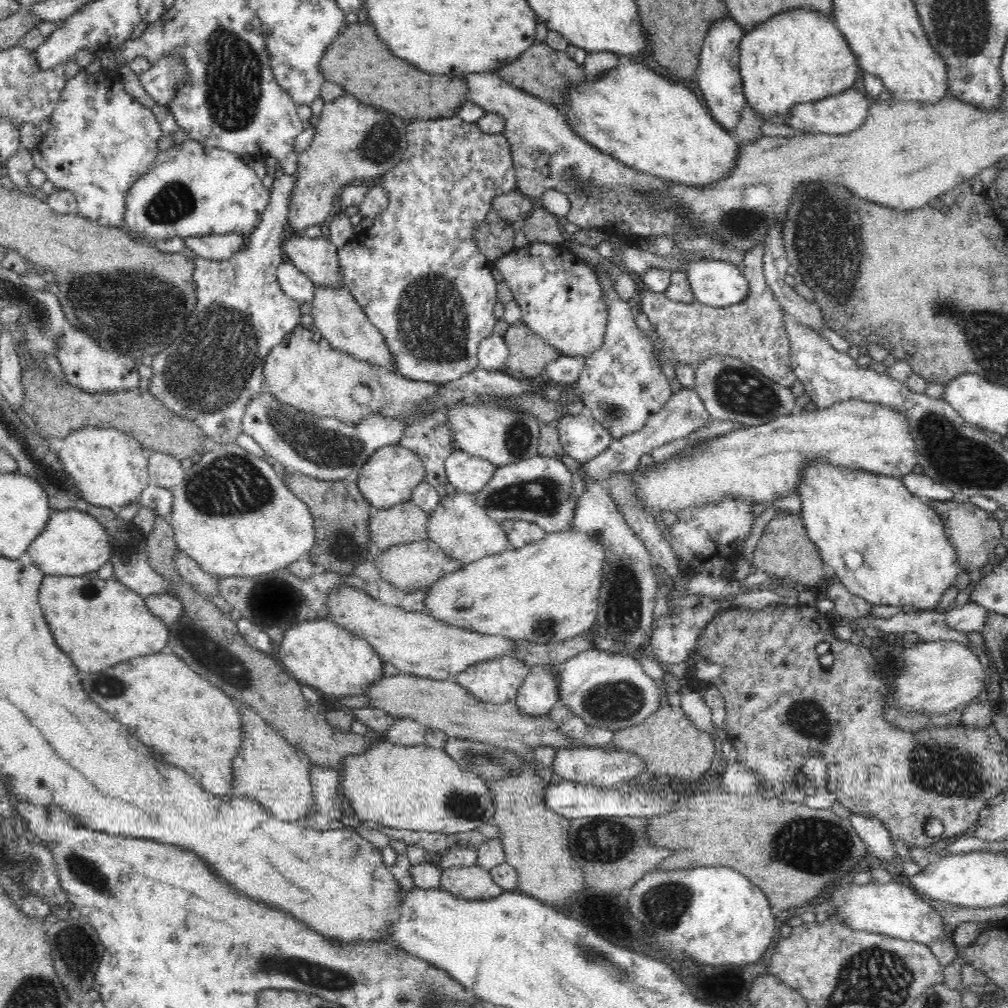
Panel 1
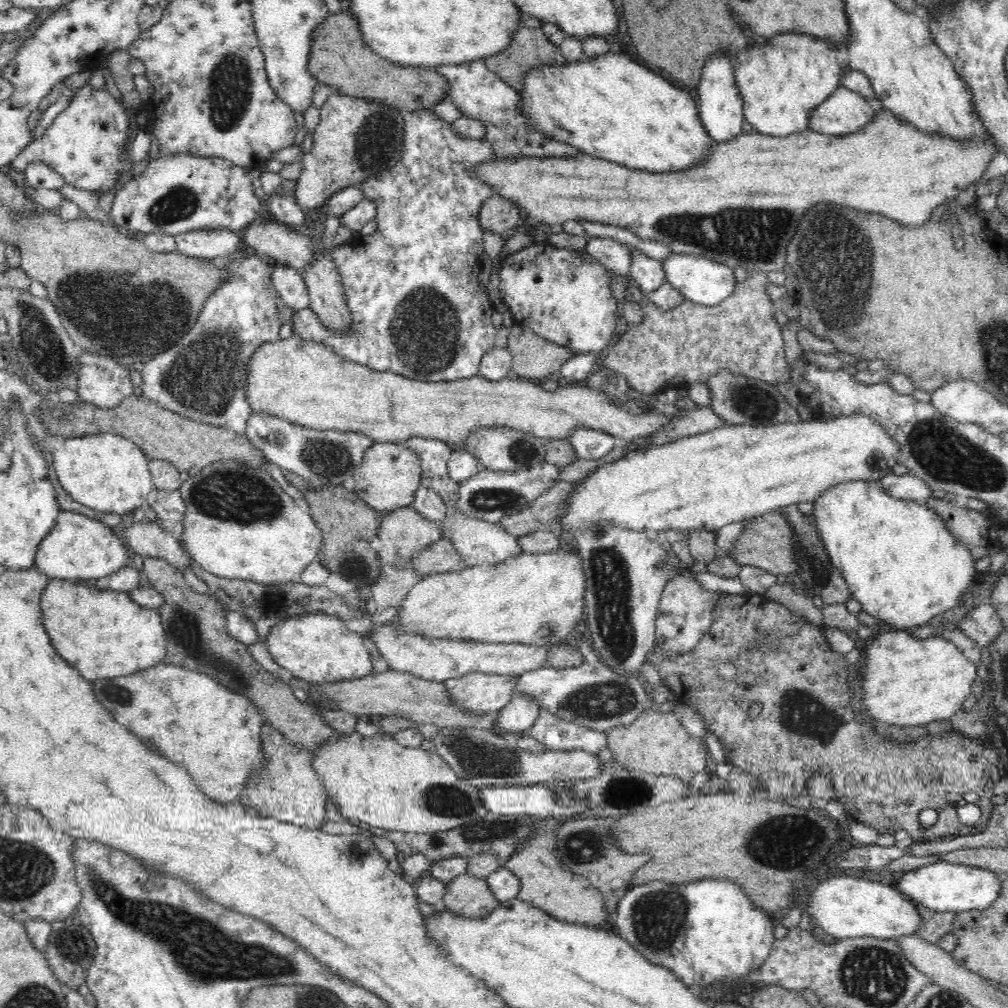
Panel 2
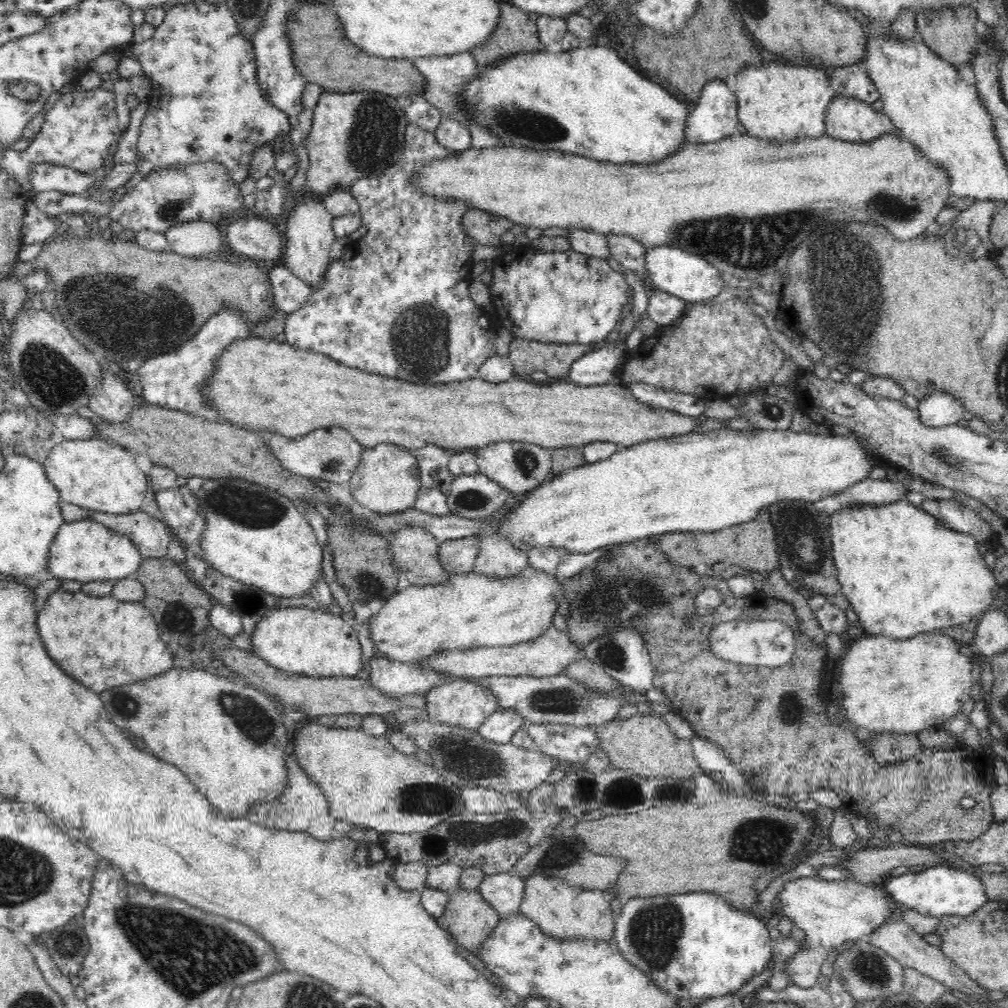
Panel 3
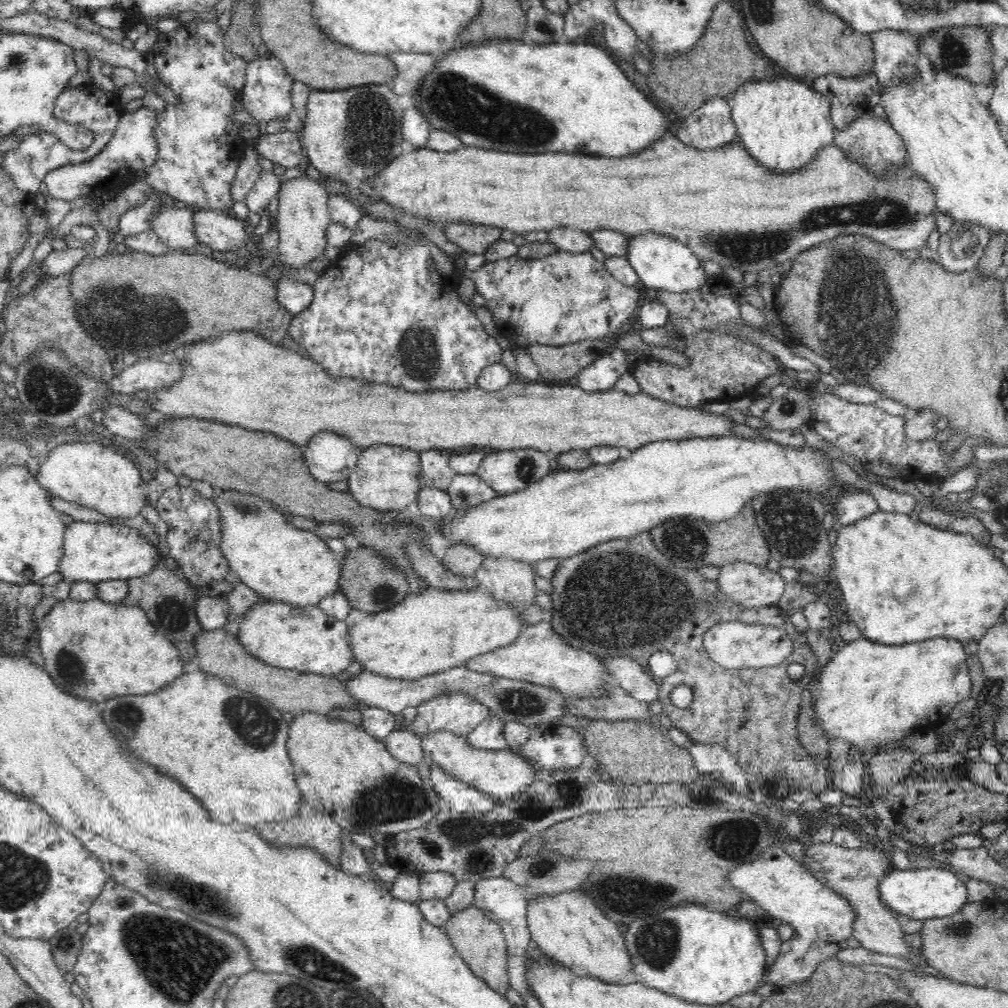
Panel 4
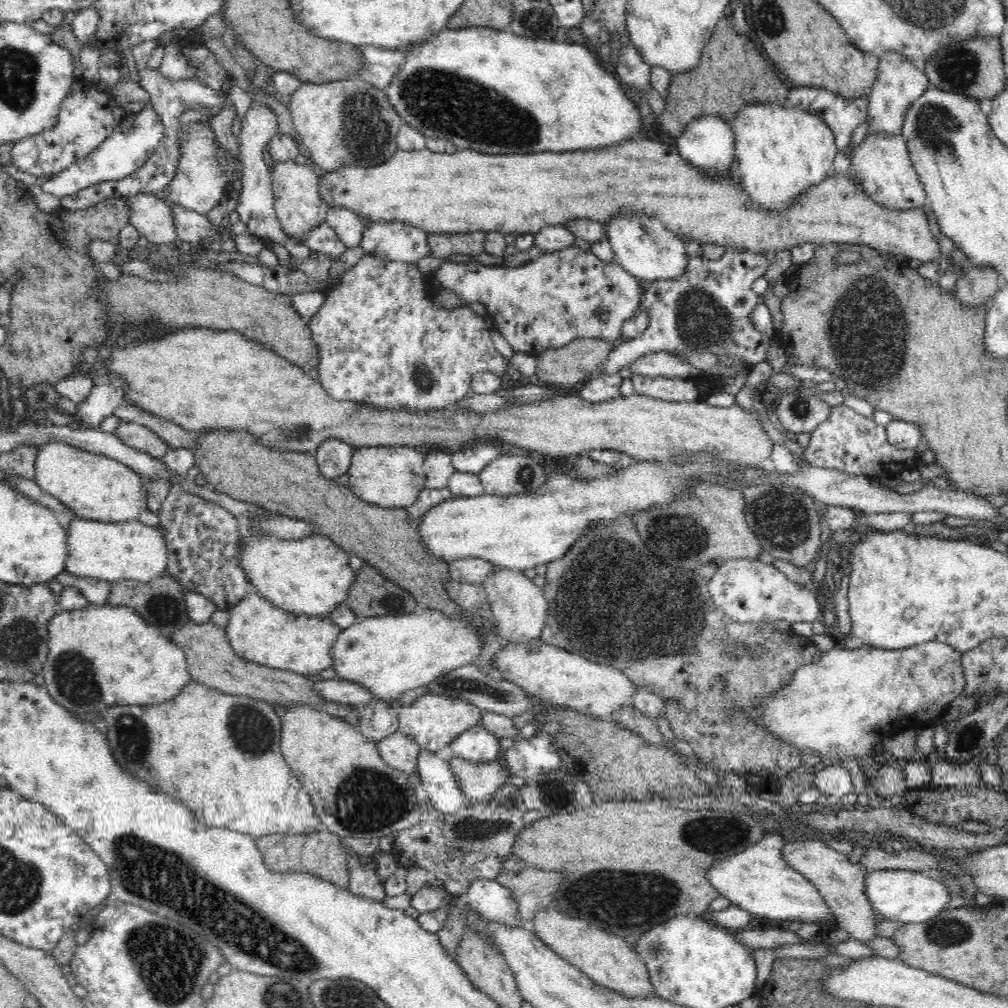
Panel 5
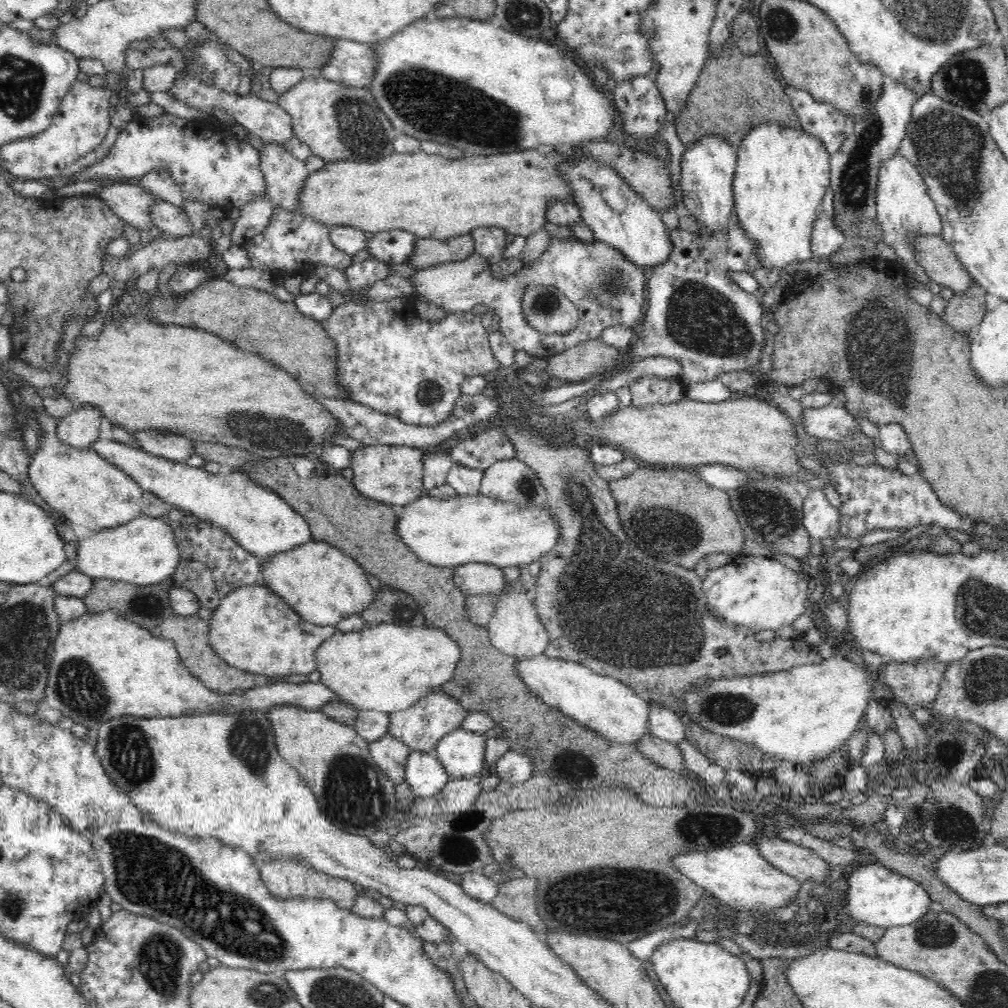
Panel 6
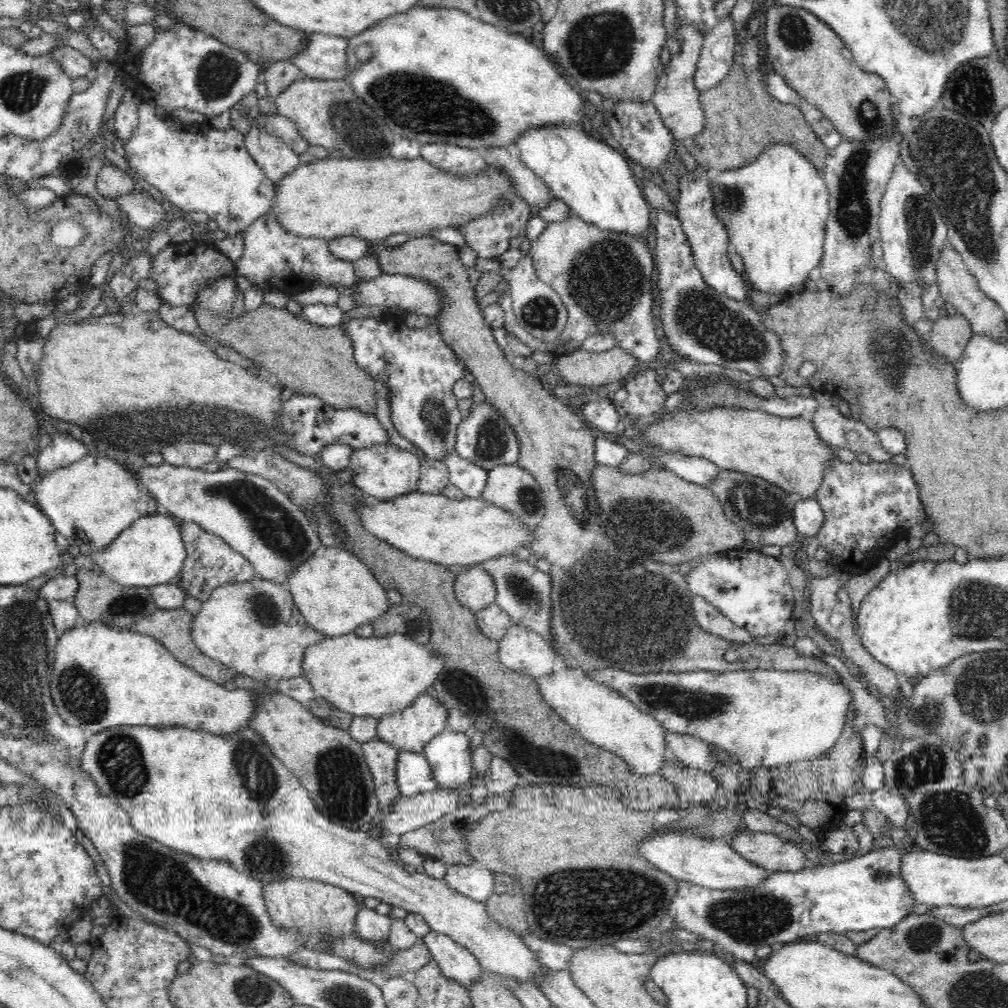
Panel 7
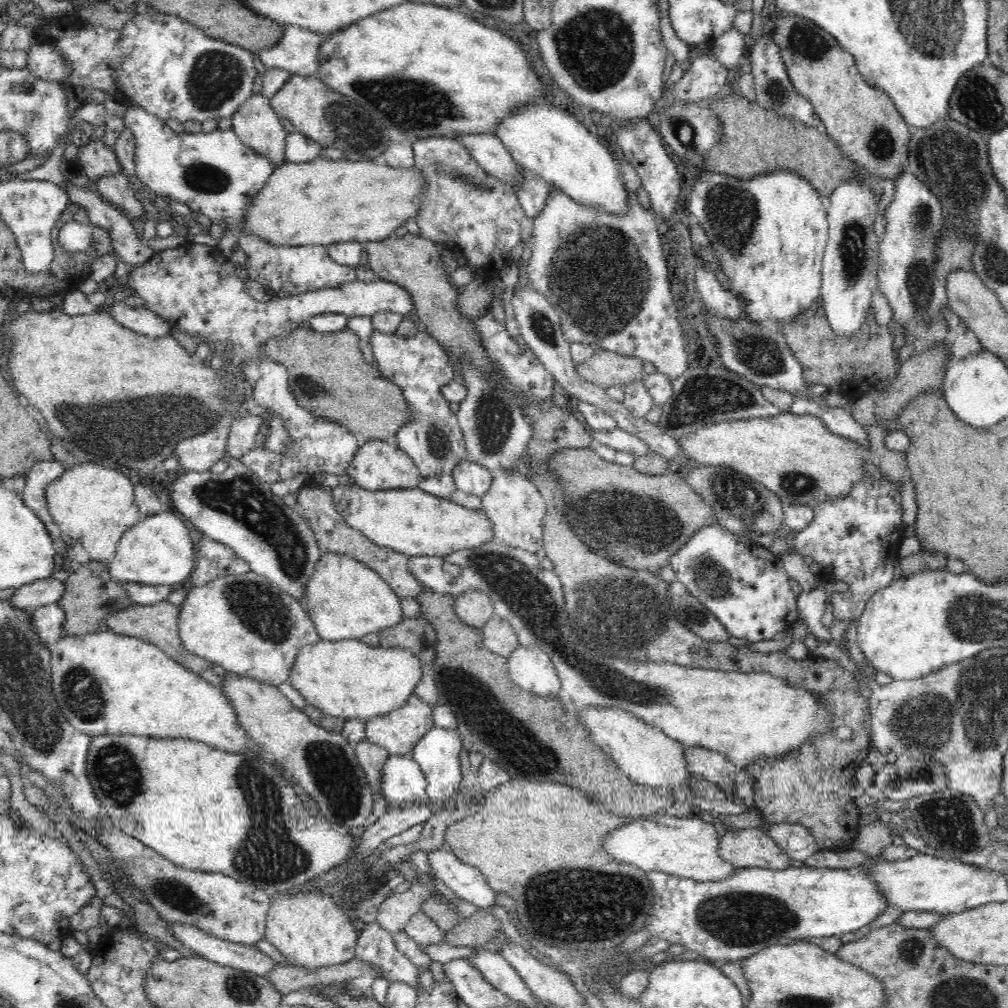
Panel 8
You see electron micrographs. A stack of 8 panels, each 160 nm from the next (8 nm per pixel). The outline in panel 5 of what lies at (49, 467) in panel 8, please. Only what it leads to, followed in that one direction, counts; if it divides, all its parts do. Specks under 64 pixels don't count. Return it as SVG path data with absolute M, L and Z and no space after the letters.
M109 382L94 385L86 401L79 405L76 418L78 422L88 424L89 428L99 428L106 417L114 415L125 403L126 398L127 392L124 388L118 388Z

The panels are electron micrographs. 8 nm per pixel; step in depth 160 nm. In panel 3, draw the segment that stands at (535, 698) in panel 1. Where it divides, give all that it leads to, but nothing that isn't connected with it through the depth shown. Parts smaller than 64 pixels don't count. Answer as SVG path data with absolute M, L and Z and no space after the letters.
M500 706L478 728L480 735L495 743L507 743L511 738L527 725L524 715L516 711L516 707Z

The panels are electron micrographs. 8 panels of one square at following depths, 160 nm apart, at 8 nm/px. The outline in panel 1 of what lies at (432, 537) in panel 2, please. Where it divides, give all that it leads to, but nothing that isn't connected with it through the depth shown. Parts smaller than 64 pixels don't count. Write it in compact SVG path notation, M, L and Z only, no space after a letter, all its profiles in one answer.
M411 500L390 508L377 509L368 520L369 540L382 550L398 543L426 539L426 522L426 511Z

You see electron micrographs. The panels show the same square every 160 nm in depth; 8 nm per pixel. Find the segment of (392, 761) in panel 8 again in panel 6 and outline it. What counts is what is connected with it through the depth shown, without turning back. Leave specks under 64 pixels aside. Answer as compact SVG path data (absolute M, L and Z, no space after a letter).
M413 750L406 764L405 782L417 798L436 797L452 778L434 753Z

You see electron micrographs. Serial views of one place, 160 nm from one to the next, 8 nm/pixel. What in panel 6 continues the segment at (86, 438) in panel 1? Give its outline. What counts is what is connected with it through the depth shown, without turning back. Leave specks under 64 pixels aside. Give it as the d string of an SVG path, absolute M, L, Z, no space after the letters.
M26 381L18 383L18 388L22 400L34 408L40 424L38 448L29 464L30 481L52 510L61 514L60 521L71 525L78 536L86 537L86 533L114 528L138 518L142 514L142 487L93 449L77 448L62 441L58 437L59 420L46 414L39 391Z

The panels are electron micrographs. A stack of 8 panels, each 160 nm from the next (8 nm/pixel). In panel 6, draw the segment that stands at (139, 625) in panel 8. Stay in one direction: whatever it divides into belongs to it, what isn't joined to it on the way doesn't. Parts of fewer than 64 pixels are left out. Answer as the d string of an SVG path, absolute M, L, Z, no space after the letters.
M197 614L194 616L166 618L165 622L162 622L160 626L156 626L151 632L176 643L176 648L180 653L183 664L210 692L231 694L230 692L234 692L238 687L250 690L252 688L270 686L275 682L283 682L281 678L275 678L272 675L256 674L250 671L245 672L230 666L228 662L225 662L224 658L214 651L212 643L210 643L210 622L204 621Z

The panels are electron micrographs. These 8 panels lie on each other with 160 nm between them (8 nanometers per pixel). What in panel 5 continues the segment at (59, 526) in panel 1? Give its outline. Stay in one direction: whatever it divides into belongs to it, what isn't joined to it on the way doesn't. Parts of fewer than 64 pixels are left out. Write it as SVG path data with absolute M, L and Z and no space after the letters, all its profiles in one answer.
M74 519L67 534L65 571L78 578L118 582L148 582L165 574L167 546L159 527L150 527L138 520L127 522L94 522Z

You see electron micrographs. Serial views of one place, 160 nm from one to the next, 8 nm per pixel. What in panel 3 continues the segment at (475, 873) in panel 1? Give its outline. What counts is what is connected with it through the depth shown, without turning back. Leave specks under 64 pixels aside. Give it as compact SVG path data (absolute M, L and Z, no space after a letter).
M457 888L450 893L440 921L462 948L477 956L499 921L499 913L482 897L481 891Z

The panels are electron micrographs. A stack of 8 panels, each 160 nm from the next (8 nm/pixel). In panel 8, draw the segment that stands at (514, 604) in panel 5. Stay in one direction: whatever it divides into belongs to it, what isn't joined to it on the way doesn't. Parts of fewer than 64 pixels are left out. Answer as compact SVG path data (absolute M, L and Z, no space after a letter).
M519 642L506 662L509 677L523 689L540 695L556 696L560 692L559 674L542 647Z

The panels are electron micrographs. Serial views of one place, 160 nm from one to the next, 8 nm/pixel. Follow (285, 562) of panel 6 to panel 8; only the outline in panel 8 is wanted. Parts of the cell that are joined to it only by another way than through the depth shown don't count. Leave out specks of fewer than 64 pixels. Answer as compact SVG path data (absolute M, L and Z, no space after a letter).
M333 552L321 555L314 574L306 581L304 605L316 632L324 641L360 640L369 632L378 633L383 628L394 626L403 617L401 598L375 570L350 555Z

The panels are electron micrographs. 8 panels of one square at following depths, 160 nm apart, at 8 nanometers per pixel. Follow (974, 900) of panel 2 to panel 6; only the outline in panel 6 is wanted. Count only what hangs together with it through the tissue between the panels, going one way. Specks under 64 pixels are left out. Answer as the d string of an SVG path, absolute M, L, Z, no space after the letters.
M876 862L861 864L849 868L845 882L848 884L847 900L843 917L855 922L873 924L873 926L907 926L924 918L930 911L933 900L929 891L914 879L888 869Z

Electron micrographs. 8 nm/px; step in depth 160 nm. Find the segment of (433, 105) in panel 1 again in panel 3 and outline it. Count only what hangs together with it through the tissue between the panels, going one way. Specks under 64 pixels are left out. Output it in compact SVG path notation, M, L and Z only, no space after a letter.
M310 4L306 10L296 10L294 22L286 25L293 40L296 69L309 83L319 84L328 93L378 92L394 98L424 93L426 77L416 65L408 60L384 60L365 54L348 39L338 11L332 6Z

